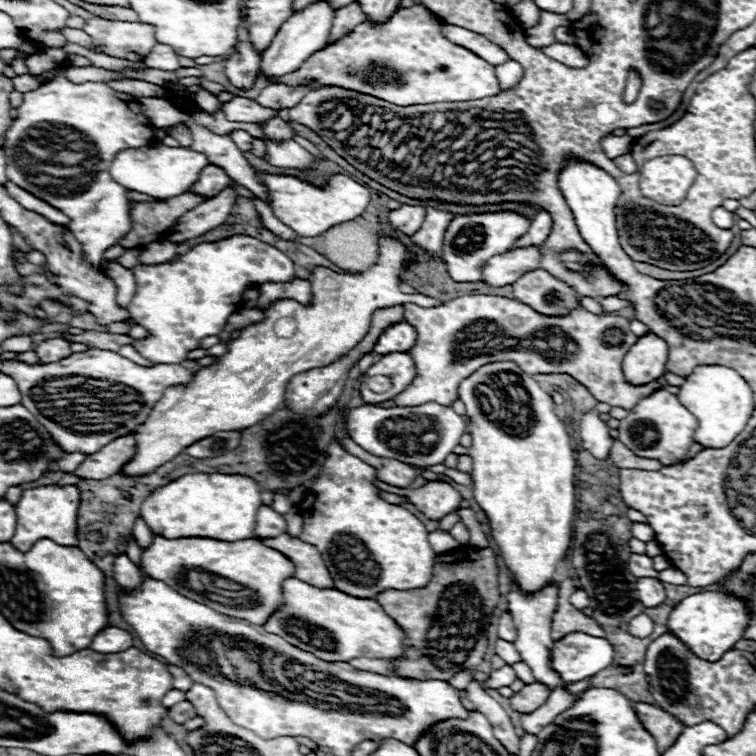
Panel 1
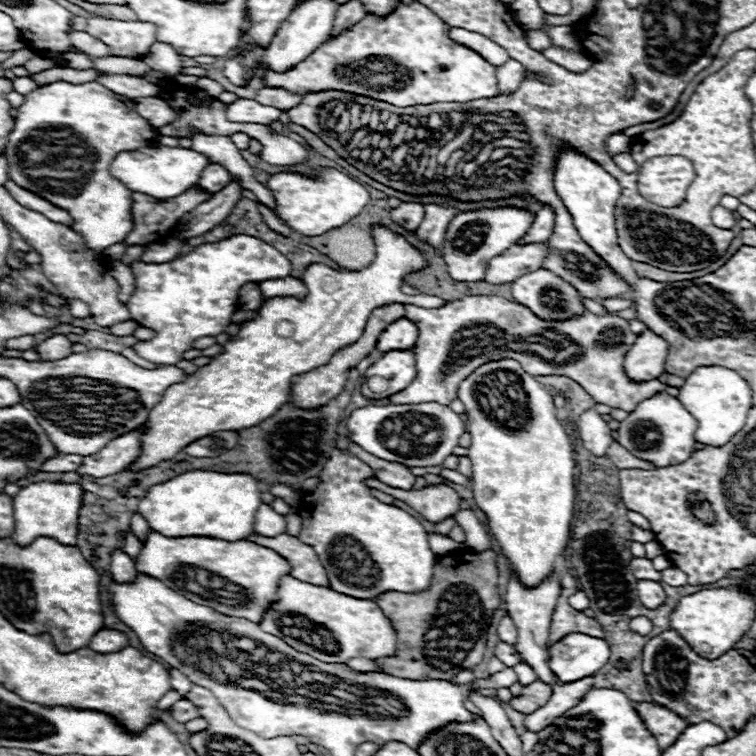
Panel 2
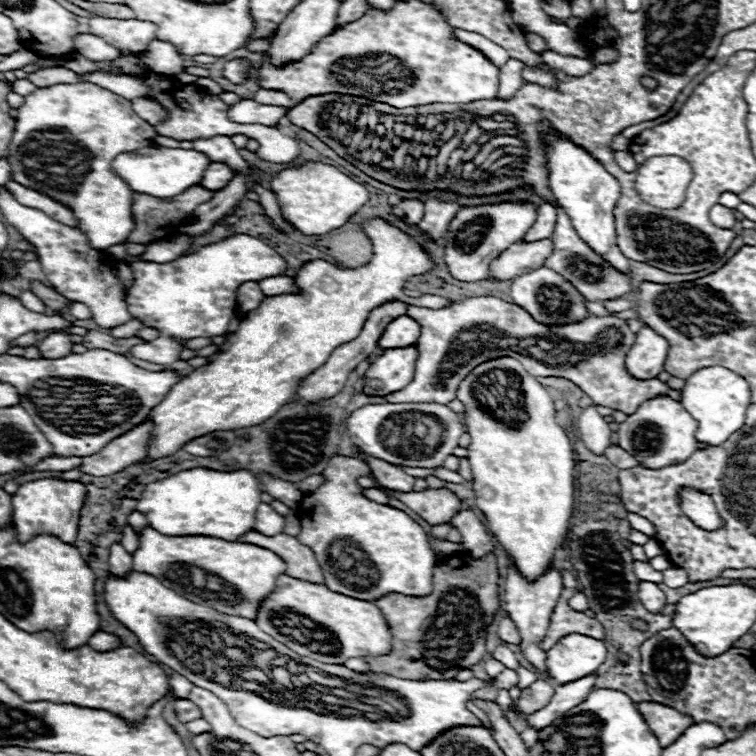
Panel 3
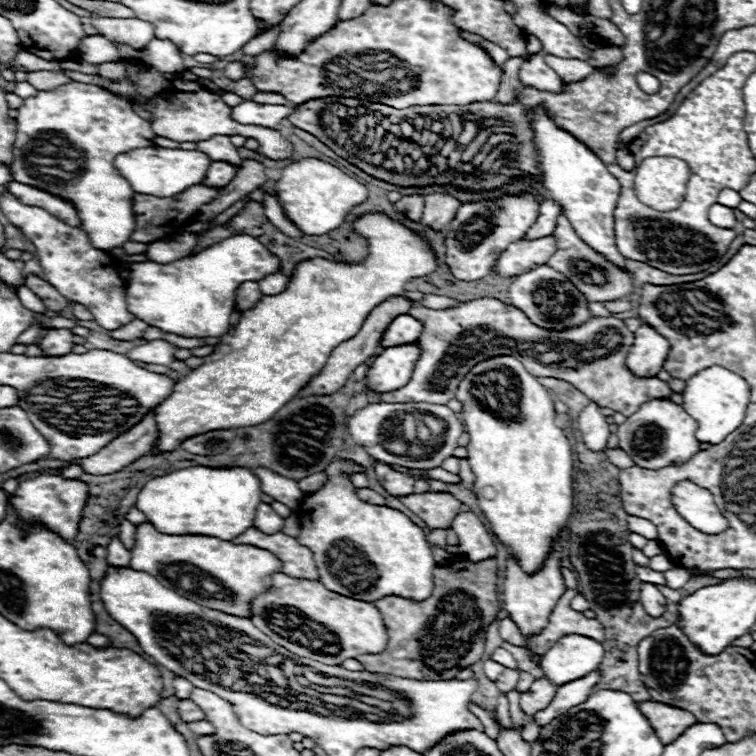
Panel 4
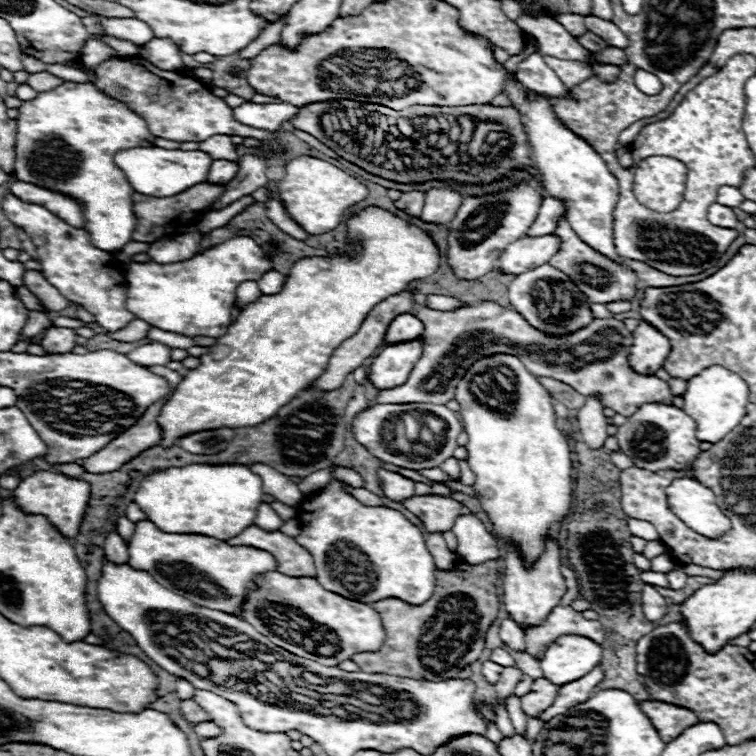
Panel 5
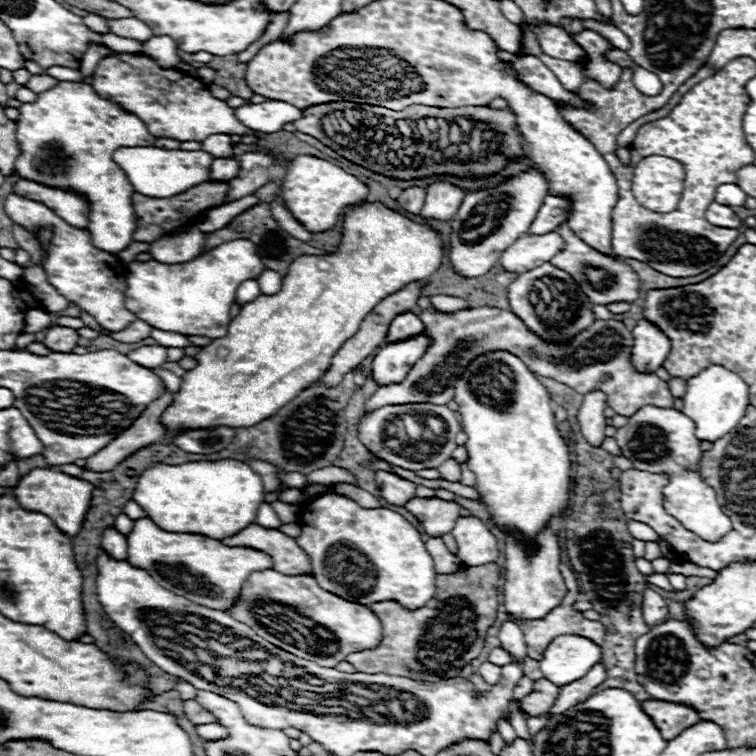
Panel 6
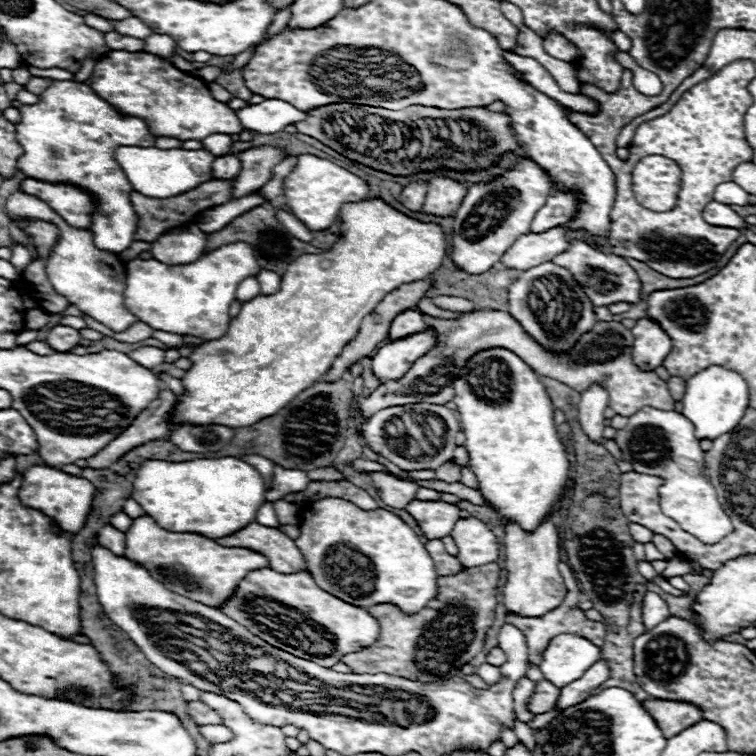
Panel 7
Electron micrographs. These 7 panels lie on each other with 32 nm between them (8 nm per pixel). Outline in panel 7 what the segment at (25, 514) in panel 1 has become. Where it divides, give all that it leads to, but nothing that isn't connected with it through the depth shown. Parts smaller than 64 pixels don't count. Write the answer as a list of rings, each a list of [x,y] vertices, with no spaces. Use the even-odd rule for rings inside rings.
[[[44,464],[44,466],[30,466],[24,472],[24,482],[22,482],[22,488],[20,488],[20,500],[26,506],[36,508],[36,510],[44,512],[46,516],[50,516],[62,530],[76,534],[86,524],[88,512],[92,508],[94,492],[96,492],[96,488],[90,480],[66,474],[58,468]]]

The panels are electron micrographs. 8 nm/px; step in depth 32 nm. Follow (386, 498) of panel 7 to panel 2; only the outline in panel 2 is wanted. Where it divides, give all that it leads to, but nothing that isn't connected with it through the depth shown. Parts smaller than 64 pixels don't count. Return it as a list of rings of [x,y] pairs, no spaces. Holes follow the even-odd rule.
[[[350,444],[350,452],[354,456],[358,456],[360,460],[364,460],[376,472],[376,478],[382,484],[386,484],[390,488],[400,488],[400,490],[410,490],[412,488],[416,476],[412,476],[404,464],[396,464],[396,462],[376,458],[376,456],[364,452],[362,448],[358,448],[356,444]]]

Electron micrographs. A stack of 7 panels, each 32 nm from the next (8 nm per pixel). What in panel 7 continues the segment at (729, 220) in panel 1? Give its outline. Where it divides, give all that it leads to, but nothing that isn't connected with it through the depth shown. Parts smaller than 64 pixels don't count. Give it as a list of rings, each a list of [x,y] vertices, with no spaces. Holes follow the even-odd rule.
[[[716,200],[708,202],[704,212],[702,212],[702,218],[708,222],[708,224],[714,224],[714,226],[726,226],[726,228],[750,228],[746,224],[746,220],[742,216],[738,216],[728,204],[720,204]]]

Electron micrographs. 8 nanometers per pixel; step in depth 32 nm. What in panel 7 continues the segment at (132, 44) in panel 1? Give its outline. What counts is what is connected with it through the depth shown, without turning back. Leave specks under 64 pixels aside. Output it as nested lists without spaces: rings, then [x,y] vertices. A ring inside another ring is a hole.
[[[130,16],[126,20],[118,20],[118,22],[112,22],[114,24],[114,30],[120,32],[120,34],[126,34],[126,36],[134,36],[134,38],[146,38],[148,34],[152,34],[152,30],[142,22],[138,20],[136,16]]]

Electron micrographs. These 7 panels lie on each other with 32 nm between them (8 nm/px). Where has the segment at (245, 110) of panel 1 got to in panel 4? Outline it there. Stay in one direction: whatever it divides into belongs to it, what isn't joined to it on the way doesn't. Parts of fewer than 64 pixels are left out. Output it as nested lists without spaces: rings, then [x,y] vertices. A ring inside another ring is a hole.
[[[244,100],[242,104],[232,108],[232,118],[240,124],[252,124],[252,126],[266,126],[272,130],[278,130],[280,122],[288,118],[296,108],[286,104],[256,104],[252,100]]]

